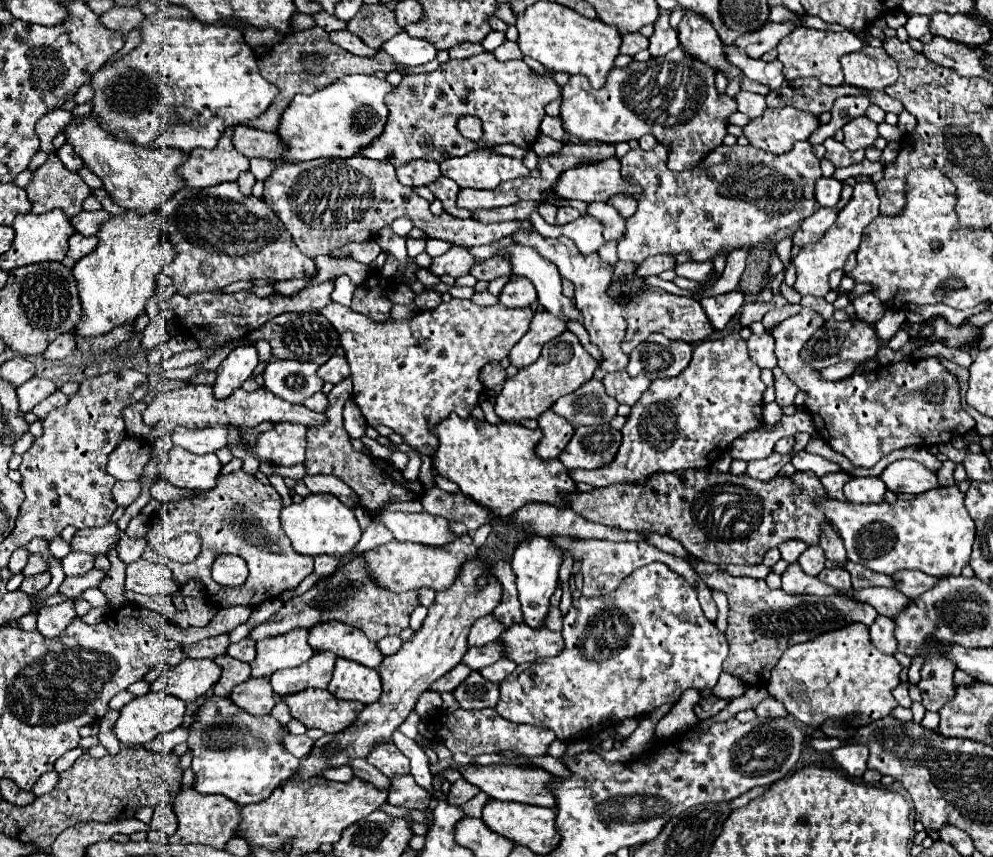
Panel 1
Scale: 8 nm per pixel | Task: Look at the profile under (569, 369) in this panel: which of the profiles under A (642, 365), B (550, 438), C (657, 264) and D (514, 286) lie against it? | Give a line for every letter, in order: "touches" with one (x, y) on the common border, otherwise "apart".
A: apart
B: touches (543, 412)
C: apart
D: apart

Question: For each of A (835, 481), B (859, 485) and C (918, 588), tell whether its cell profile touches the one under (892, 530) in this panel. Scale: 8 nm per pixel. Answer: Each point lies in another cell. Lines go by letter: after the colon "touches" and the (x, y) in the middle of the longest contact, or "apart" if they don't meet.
A: touches (838, 500)
B: touches (863, 503)
C: touches (917, 570)

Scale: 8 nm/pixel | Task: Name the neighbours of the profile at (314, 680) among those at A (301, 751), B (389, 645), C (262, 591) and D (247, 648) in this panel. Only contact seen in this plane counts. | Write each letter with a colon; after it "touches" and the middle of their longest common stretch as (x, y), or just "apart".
A: apart
B: apart
C: apart
D: apart

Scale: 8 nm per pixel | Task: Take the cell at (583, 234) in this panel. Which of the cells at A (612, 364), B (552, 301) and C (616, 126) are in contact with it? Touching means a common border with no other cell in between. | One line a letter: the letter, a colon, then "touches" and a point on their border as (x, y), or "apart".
A: touches (568, 239)
B: apart
C: apart

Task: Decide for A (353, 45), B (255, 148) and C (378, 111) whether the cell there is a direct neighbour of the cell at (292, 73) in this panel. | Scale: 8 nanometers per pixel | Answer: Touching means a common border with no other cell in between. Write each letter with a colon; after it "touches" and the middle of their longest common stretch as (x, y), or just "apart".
A: touches (345, 49)
B: touches (259, 128)
C: touches (318, 90)

